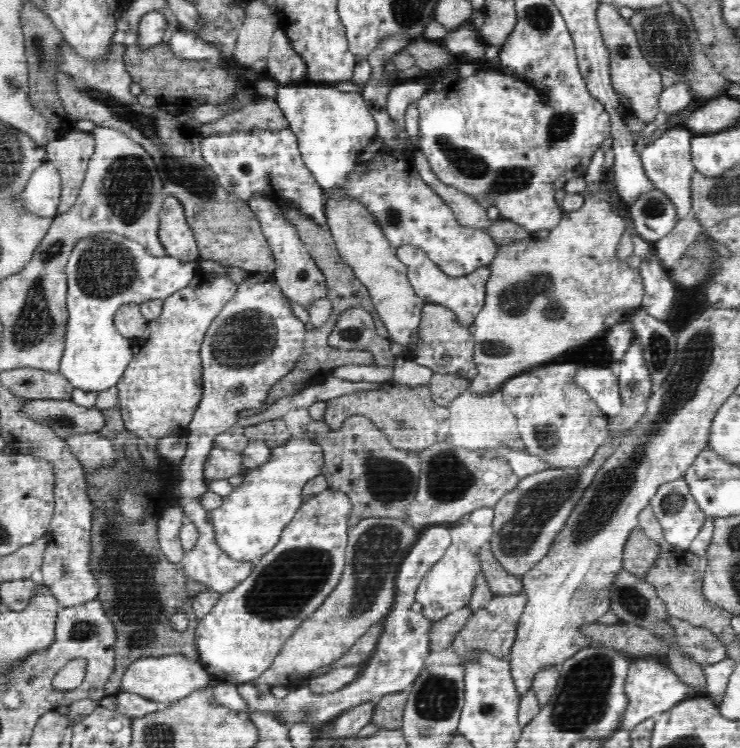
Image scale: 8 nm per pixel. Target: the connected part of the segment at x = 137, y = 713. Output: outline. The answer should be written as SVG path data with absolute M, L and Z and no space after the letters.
M121 691L112 695L107 694L100 700L99 704L107 709L112 708L122 715L128 715L131 719L142 717L162 708L160 702L146 700L138 694Z

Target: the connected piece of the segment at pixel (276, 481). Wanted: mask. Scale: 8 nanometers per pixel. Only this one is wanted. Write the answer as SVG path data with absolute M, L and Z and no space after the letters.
M290 439L283 446L272 449L272 456L261 465L254 467L243 475L243 482L239 487L224 497L222 505L214 511L208 512L208 517L215 529L215 539L221 550L231 559L258 562L281 537L281 532L294 519L300 506L304 503L302 491L306 482L314 476L320 476L324 466L322 448L308 439Z

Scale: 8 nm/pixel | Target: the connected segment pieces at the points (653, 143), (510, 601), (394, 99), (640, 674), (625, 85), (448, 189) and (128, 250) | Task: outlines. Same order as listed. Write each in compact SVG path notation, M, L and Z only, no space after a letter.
M684 127L659 131L649 139L640 154L644 173L654 183L655 188L664 192L670 202L674 203L678 211L678 220L692 215L690 186L692 176L696 172L690 156L693 136L694 134Z
M524 592L493 595L486 608L472 610L472 616L464 624L462 630L454 636L452 649L458 657L466 657L470 652L486 652L499 659L506 659L510 656L513 642L517 633L517 626L524 612L527 603L527 596Z
M407 80L407 82L397 82L390 88L386 100L386 111L394 121L396 127L404 129L404 114L406 108L416 102L428 90L428 84L423 81Z
M656 656L638 657L638 662L634 662L628 670L625 689L629 703L619 717L618 728L620 729L631 731L643 720L654 717L654 714L660 715L676 707L678 703L692 698L693 692L696 691L685 681L678 680L676 672L666 668L658 660L652 660L652 657Z
M601 2L595 13L601 36L610 51L610 82L618 96L622 95L622 99L630 100L633 110L636 110L636 116L645 123L650 123L658 116L659 98L663 92L661 73L642 56L635 31L618 10L617 6Z
M420 150L413 152L414 167L418 171L422 180L433 188L433 191L452 209L454 217L458 219L458 223L462 226L472 227L485 230L494 221L486 216L486 208L482 208L476 200L468 193L464 193L461 189L454 188L449 184L444 184L434 172L430 170L429 161L423 156Z
M98 232L84 236L75 244L67 262L67 309L69 322L66 323L65 351L61 356L59 372L74 388L86 391L107 391L116 388L118 382L128 369L133 357L131 339L122 336L114 324L114 316L122 304L128 302L141 302L164 300L174 292L181 291L193 279L195 271L199 268L198 260L182 261L178 257L164 255L156 257L150 255L139 242L126 238L116 232Z

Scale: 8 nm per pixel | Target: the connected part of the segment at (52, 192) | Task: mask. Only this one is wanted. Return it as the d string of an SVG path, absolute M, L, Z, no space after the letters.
M47 160L41 167L34 170L33 175L30 175L29 181L25 186L25 190L20 194L20 203L24 205L25 212L32 212L36 216L55 217L58 205L61 202L61 176L59 171Z

